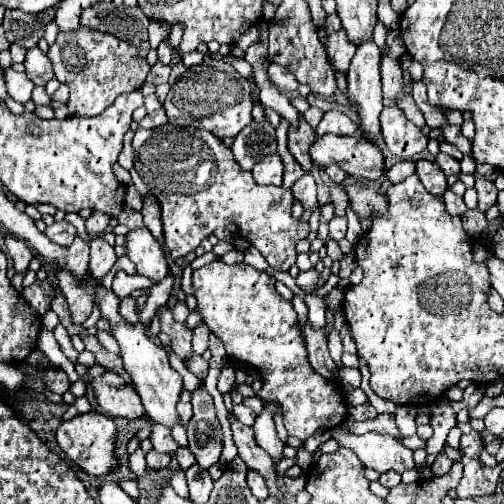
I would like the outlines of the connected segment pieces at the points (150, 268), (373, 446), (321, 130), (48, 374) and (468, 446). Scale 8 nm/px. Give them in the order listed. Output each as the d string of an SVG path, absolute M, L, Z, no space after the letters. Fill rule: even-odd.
M147 228L127 232L125 254L137 266L137 274L147 276L155 284L169 274L169 266L165 262L161 244L149 234Z
M341 426L331 428L331 436L341 446L353 450L365 466L369 466L377 472L395 470L395 472L403 474L403 470L415 468L413 452L409 448L405 448L393 436L385 436L385 434L377 434L377 432L355 436L355 434L349 434L347 430L343 430Z
M329 110L329 112L325 112L325 116L323 116L323 120L319 122L319 126L315 128L315 132L317 132L317 136L323 136L323 134L327 134L327 132L331 132L331 134L355 134L355 132L351 132L351 130L355 130L357 132L357 126L355 126L355 122L347 116L347 114L343 114L341 110Z
M43 368L43 370L45 370L45 382L47 382L47 388L49 390L53 390L57 394L63 394L63 392L69 390L71 382L67 380L67 376L65 376L63 370L59 370L59 372L49 370L49 368Z
M471 432L471 434L463 434L461 436L461 442L459 442L459 452L463 456L469 456L469 458L479 458L479 452L483 448L483 442L479 438L477 432Z

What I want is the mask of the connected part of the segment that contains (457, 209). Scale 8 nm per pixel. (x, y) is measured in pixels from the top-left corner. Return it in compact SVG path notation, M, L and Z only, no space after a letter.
M450 188L443 195L443 202L445 202L445 206L447 206L449 214L461 216L461 214L467 210L467 206L465 206L463 198L461 198L461 196L455 196L455 193L453 193Z

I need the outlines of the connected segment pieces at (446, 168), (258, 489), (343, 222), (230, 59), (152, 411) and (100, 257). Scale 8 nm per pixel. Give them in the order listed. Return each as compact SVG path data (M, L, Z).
M439 152L439 154L435 156L435 162L441 166L441 170L443 170L447 176L451 176L451 174L459 174L459 172L461 172L459 162L457 162L455 158L443 154L443 152Z
M249 470L249 472L247 472L247 484L249 484L249 488L251 488L251 492L253 492L253 496L255 496L257 500L269 498L269 490L267 490L265 478L263 478L259 472Z
M333 218L328 223L329 238L333 238L335 242L343 240L345 238L345 232L347 232L347 218Z
M210 52L210 57L223 60L224 62L231 64L231 66L233 66L233 68L235 68L235 70L237 70L237 72L239 72L239 74L245 78L250 78L253 72L252 66L245 59L236 59L230 54L222 56L219 54L219 52Z
M95 284L95 304L101 310L101 318L109 322L111 326L111 334L113 338L119 342L121 348L121 358L123 358L123 366L127 370L127 374L131 376L131 382L137 390L137 394L141 396L141 404L147 412L147 416L155 422L161 422L165 426L173 426L179 424L181 420L177 418L177 410L175 404L179 400L179 394L183 390L183 380L181 376L171 368L169 360L167 360L167 352L163 346L157 346L145 332L145 326L141 322L131 324L127 318L121 316L119 312L119 304L121 298L111 290L111 288L103 288L103 284Z
M95 238L91 242L91 262L89 262L89 270L91 270L93 278L103 280L105 274L115 264L115 260L117 260L117 254L115 254L115 250L113 250L111 244L107 244L103 238Z

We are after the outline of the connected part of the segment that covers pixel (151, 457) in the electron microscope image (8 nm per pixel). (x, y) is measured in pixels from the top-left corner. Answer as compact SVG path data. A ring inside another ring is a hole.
M149 450L149 454L147 454L149 468L163 468L169 464L169 460L171 460L171 454L161 454L157 450Z

